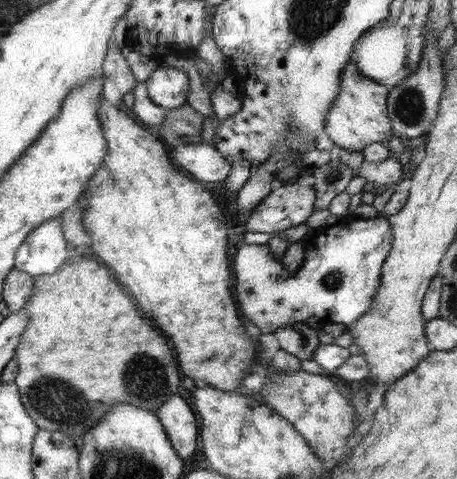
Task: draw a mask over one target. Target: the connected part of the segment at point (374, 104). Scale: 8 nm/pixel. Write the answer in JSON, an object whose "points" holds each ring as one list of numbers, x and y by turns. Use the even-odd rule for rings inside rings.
{"points":[[349,60,341,74,340,92,326,115,325,131,330,140,349,151,362,151,364,146,375,142,386,143,394,130,387,113,387,98,390,88,366,78,356,64]]}

